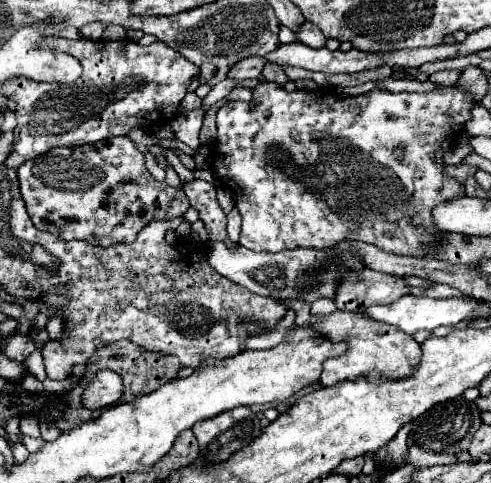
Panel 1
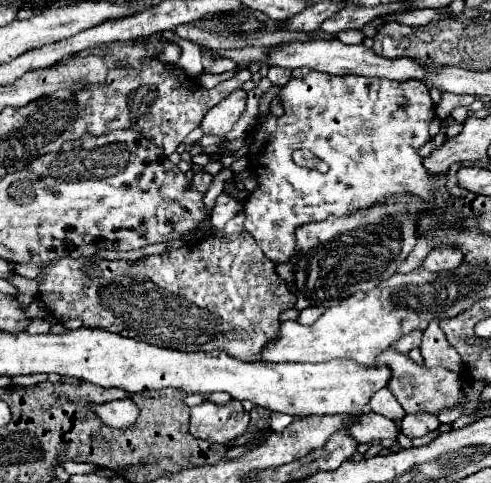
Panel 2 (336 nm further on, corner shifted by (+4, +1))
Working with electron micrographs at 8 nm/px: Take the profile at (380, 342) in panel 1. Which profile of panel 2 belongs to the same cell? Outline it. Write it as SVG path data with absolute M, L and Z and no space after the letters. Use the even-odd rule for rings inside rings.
M388 347L380 353L380 357L376 359L376 365L388 365L388 369L392 369L388 389L400 401L400 405L406 413L428 411L428 413L438 415L438 411L442 407L454 407L462 397L462 385L460 385L458 374L446 371L444 367L418 365L406 353L396 353L396 349L392 349L392 347Z

